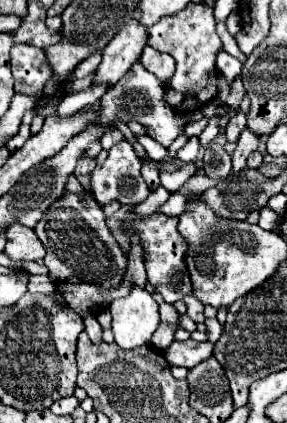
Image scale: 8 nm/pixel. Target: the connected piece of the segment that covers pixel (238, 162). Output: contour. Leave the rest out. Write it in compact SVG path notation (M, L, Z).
M245 128L237 140L237 148L233 152L233 172L237 174L239 170L243 170L247 166L247 158L253 150L257 150L259 146L259 136L255 136L255 132L251 132L249 128Z

